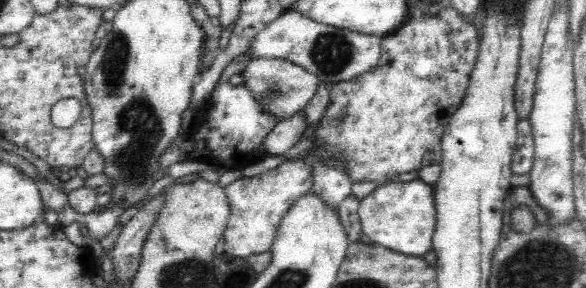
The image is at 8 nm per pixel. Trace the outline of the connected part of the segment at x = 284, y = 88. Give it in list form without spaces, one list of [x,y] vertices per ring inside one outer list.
[[[267,57],[251,59],[244,69],[243,79],[245,80],[244,85],[259,102],[264,113],[275,115],[278,123],[281,123],[283,119],[289,119],[291,115],[299,111],[304,111],[311,97],[315,95],[317,86],[321,83],[315,74],[292,61]]]

